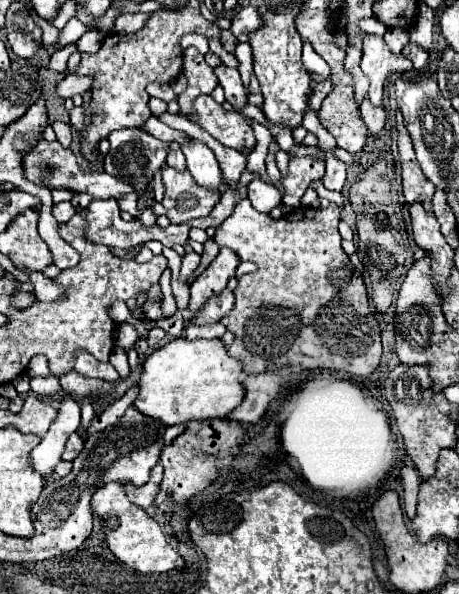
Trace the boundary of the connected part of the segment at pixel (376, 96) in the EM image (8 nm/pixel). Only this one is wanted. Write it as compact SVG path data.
M364 35L364 55L362 55L362 69L370 77L368 97L374 105L382 105L384 81L394 73L404 73L412 69L412 61L408 57L394 55L386 45L384 37L378 35Z

